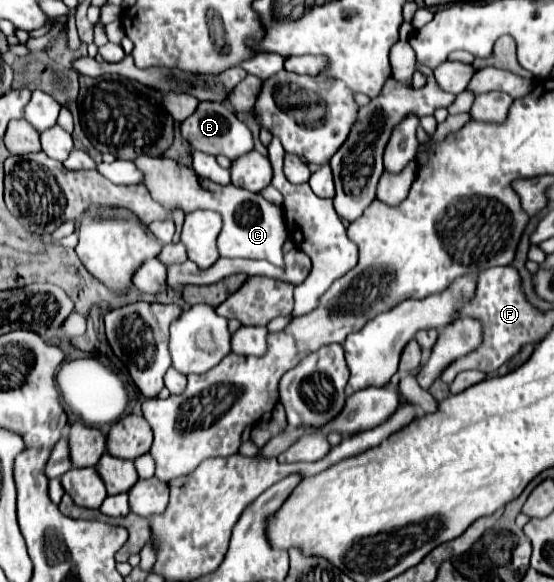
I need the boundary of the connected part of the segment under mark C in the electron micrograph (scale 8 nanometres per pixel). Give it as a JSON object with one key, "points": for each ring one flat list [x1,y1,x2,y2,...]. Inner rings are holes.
{"points":[[147,154,137,156,135,166,143,174,143,184,151,192,151,198,157,200,167,212,175,208,205,208,215,210,223,218,223,228,217,238,219,256,225,258,253,258,253,260,267,260,275,266,283,266,283,242,287,240,287,228,283,220,283,210,271,202,267,202,261,194,241,190,233,184,221,186,211,182,209,178,197,176,197,172,177,160,169,158,153,158],[177,176,177,178,173,178],[163,192,163,194,155,194]]}

